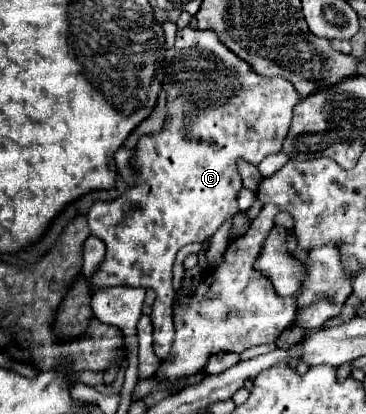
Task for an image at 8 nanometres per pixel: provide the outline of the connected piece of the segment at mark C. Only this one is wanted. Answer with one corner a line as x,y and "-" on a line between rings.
189,26
177,32
177,42
165,56
163,90
167,92
165,126
157,134
141,136
129,162
135,172
135,186
129,186
115,200
95,202
87,214
91,234
101,238
107,246
105,260
91,278
91,288
143,286
157,292
151,322
153,350
161,360
169,356
175,336
175,290
171,286
171,266
175,254
189,242
203,242
211,238
229,216
239,212
237,192
243,184
235,166
237,160
245,158
257,166
265,156
277,154
289,130
293,106
299,102
299,94
289,80
257,74
249,64
237,58
237,54
233,54
211,30
197,30

